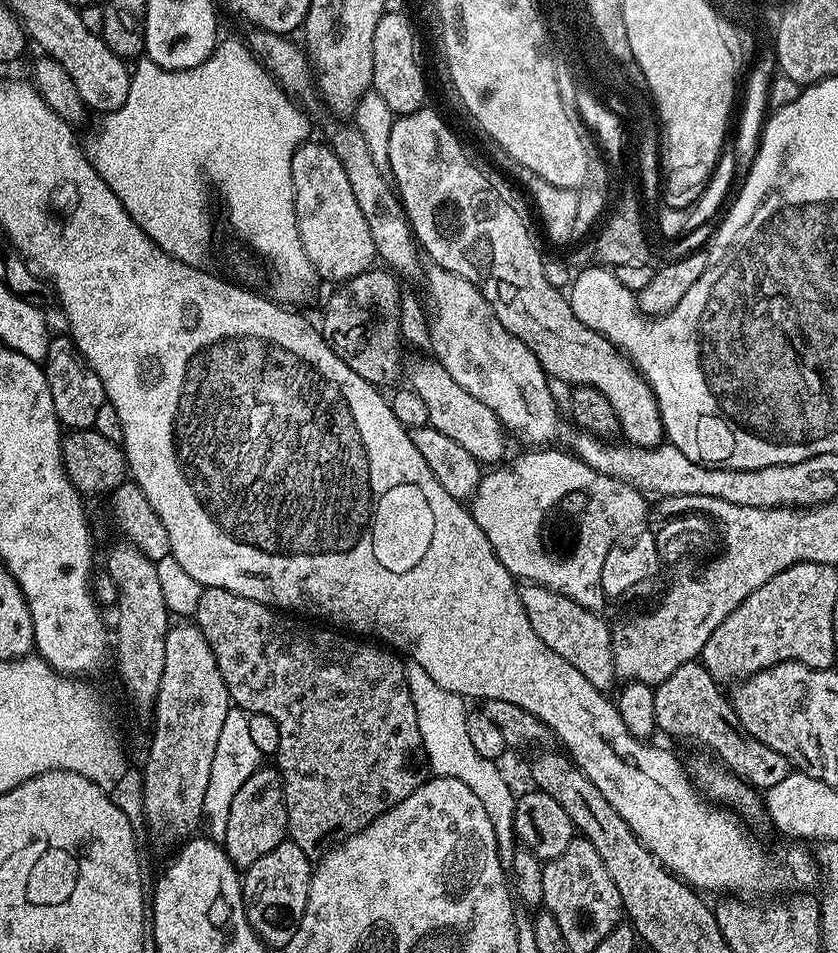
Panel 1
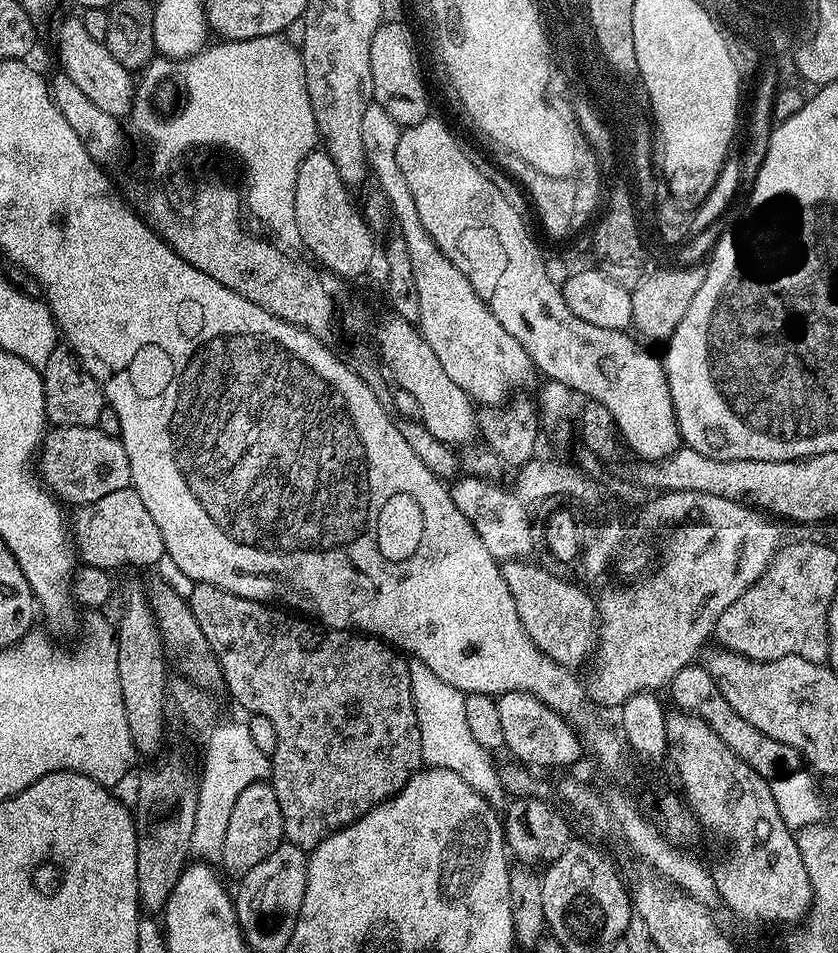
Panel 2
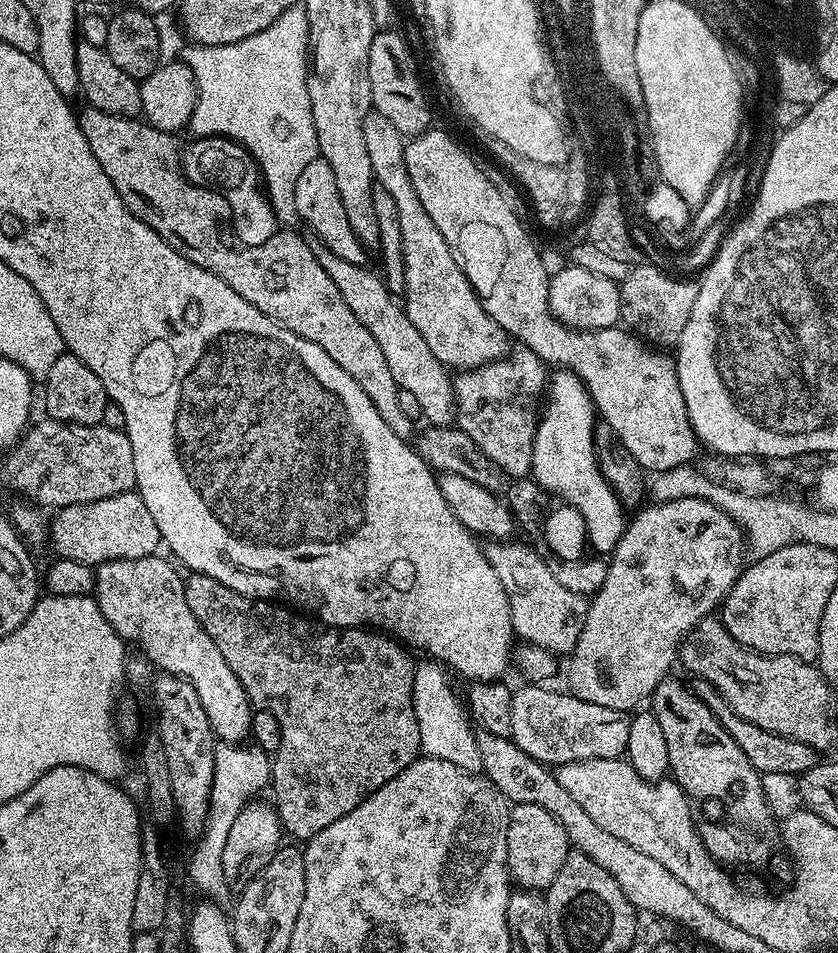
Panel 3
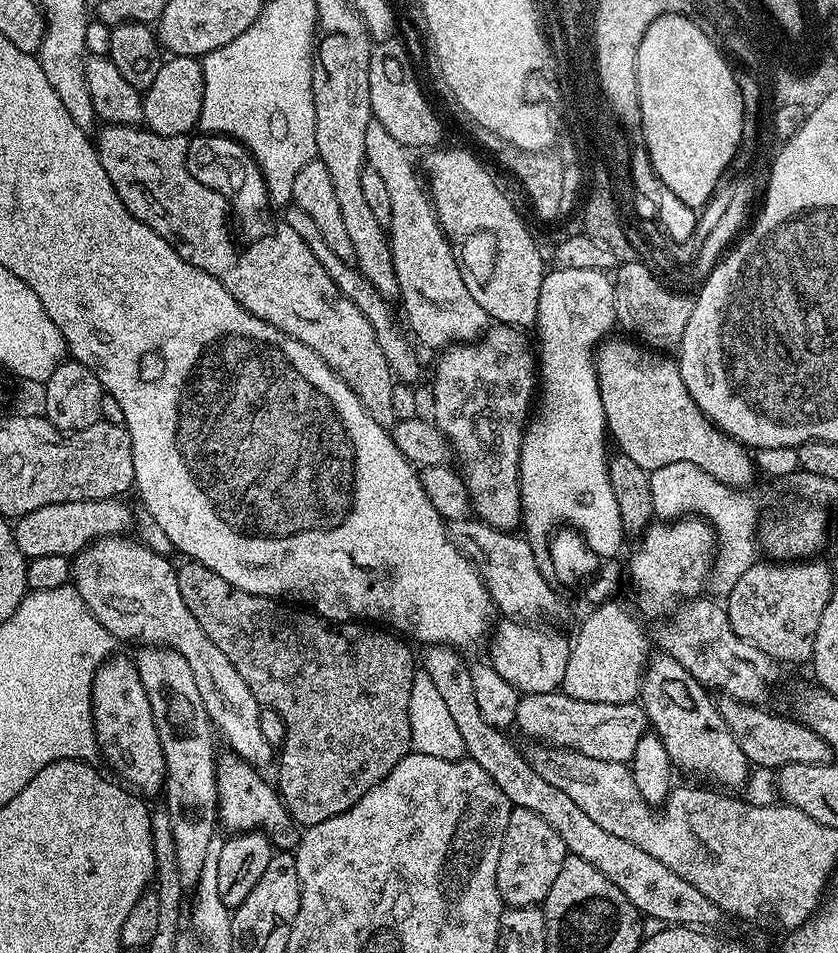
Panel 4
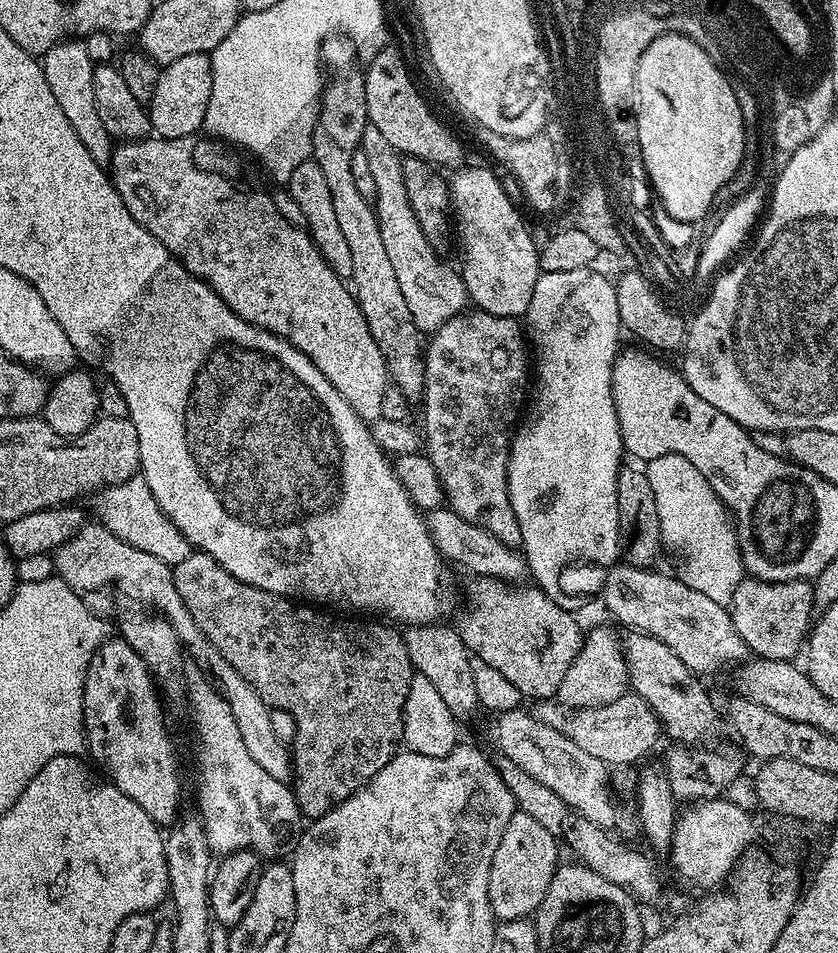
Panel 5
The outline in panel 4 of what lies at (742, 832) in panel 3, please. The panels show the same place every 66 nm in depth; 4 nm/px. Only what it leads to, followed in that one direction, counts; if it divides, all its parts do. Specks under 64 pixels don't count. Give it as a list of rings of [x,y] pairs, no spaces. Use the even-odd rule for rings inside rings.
[[[665,654],[657,655],[649,659],[644,669],[638,697],[651,731],[662,738],[666,754],[670,754],[673,765],[679,771],[681,768],[692,776],[701,776],[704,779],[701,781],[724,790],[742,787],[750,771],[748,759],[746,754],[742,754],[742,746],[734,742],[734,734],[730,734],[722,714],[716,709],[715,699],[709,689],[674,658]]]

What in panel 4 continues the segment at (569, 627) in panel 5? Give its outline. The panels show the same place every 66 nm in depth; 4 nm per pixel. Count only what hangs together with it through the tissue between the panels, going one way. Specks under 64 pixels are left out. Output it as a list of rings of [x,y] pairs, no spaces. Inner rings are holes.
[[[504,618],[495,625],[490,636],[492,645],[488,648],[487,659],[492,668],[526,696],[557,691],[563,685],[566,674],[569,637],[540,627],[544,626],[529,626],[515,618]]]

